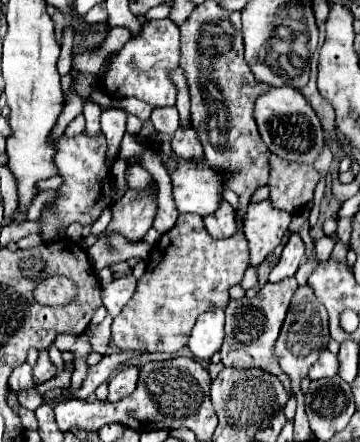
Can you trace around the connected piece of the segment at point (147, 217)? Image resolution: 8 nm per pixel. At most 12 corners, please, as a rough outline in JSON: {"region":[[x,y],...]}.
{"region":[[127,193],[111,207],[107,235],[141,241],[157,215],[155,193]]}

